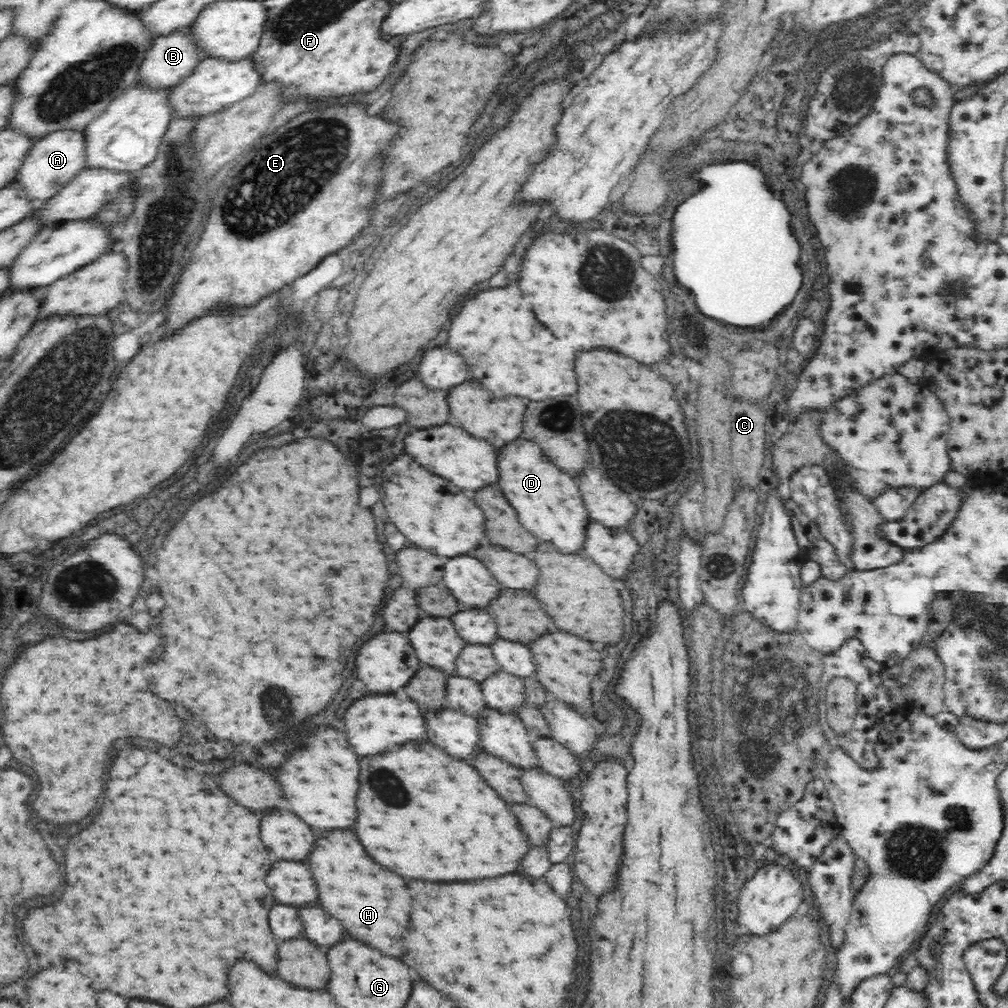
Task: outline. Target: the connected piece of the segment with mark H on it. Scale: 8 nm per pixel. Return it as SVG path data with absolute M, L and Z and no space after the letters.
M348 830L322 832L316 842L316 850L310 856L310 868L316 876L320 902L328 914L338 918L344 928L358 940L378 948L390 956L402 956L398 950L398 938L404 938L404 932L410 926L410 914L414 910L414 900L408 892L404 878L384 870L374 862L358 836Z

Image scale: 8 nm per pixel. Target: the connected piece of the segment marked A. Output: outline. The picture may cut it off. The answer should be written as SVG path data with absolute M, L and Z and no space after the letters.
M56 129L43 137L31 147L15 179L24 185L28 199L34 200L36 204L50 200L62 190L71 178L86 167L88 156L87 137L82 129Z

